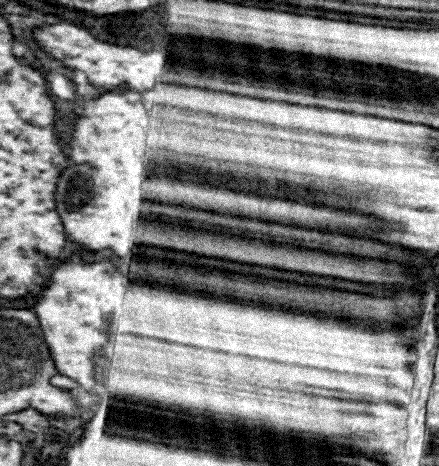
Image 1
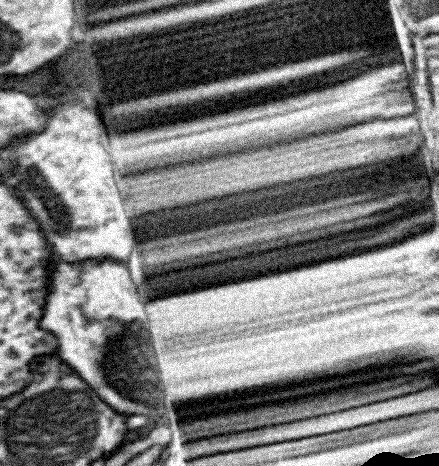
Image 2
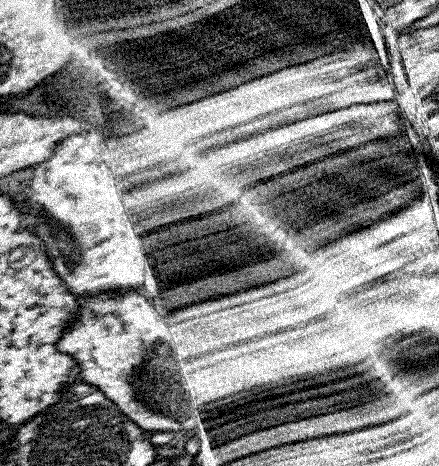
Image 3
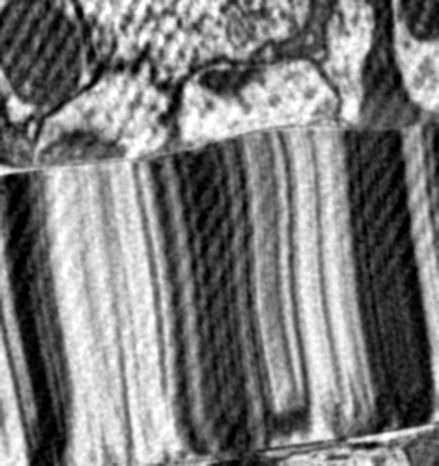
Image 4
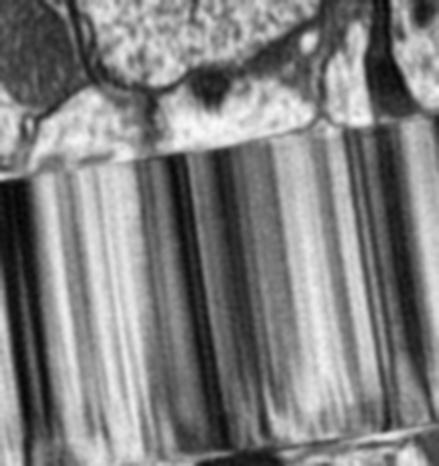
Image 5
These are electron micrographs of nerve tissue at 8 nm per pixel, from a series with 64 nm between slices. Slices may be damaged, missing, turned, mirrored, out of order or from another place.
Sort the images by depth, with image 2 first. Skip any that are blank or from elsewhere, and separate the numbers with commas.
2, 3, 4, 1, 5

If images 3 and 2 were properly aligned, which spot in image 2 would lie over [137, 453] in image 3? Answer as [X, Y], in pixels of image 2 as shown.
[108, 438]

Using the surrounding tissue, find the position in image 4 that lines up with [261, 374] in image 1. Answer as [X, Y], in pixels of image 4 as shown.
[96, 318]

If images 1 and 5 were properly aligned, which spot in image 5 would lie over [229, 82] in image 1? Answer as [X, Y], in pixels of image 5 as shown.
[366, 196]

